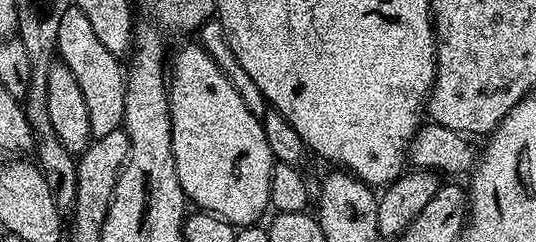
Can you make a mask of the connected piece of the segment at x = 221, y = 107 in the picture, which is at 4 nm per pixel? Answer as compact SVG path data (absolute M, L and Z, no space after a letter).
M202 43L187 44L179 53L172 55L169 60L169 87L167 97L169 98L169 110L171 111L171 137L173 138L173 158L177 166L177 178L181 182L181 190L188 201L195 203L196 209L211 212L215 216L221 217L222 220L228 220L229 223L236 226L246 226L249 224L258 224L264 218L263 211L268 211L271 203L271 169L273 167L273 157L269 150L269 142L265 138L263 121L258 115L251 113L249 105L243 101L244 93L229 82L229 78L217 66L217 62L210 54L203 49Z

